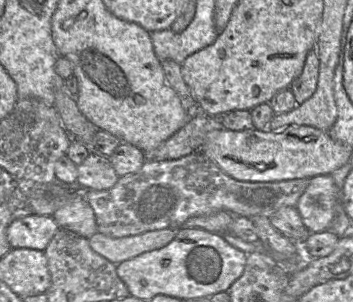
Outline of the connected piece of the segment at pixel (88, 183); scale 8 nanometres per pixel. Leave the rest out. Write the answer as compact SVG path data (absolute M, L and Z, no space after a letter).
M95 152L77 166L76 182L85 190L108 190L118 179L109 158Z

